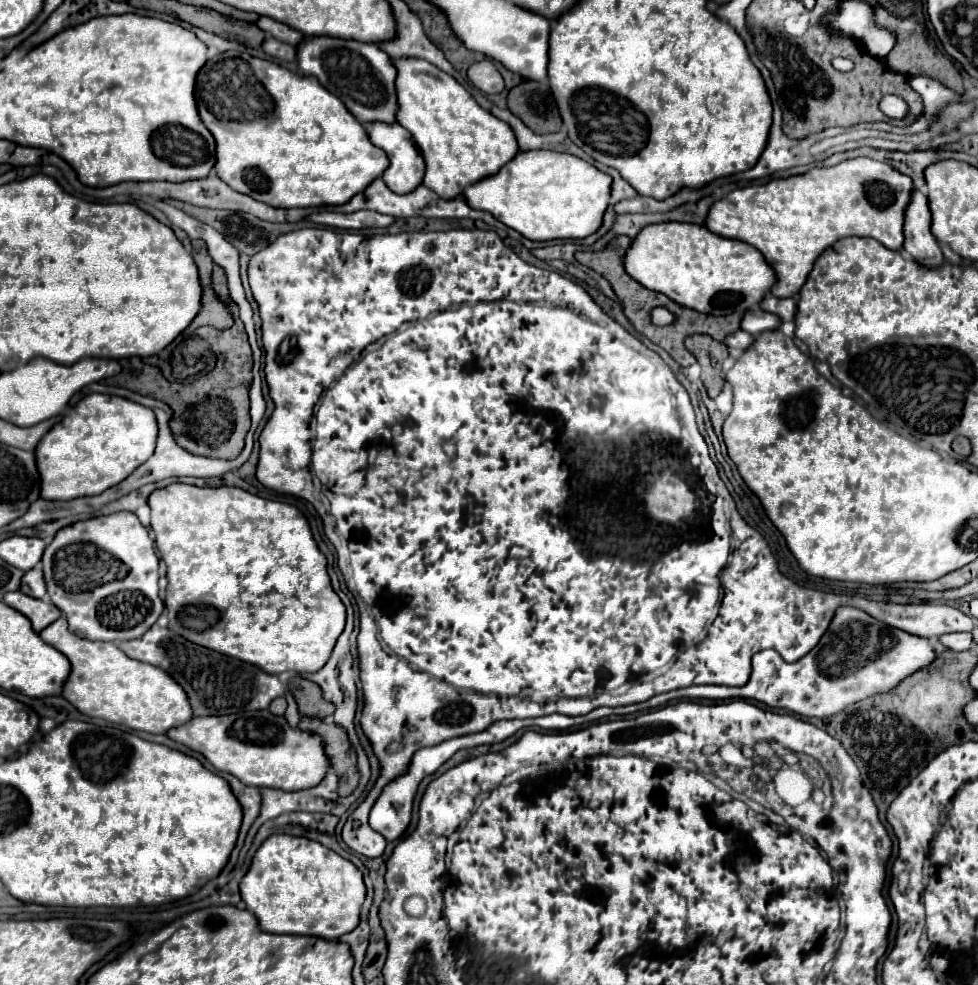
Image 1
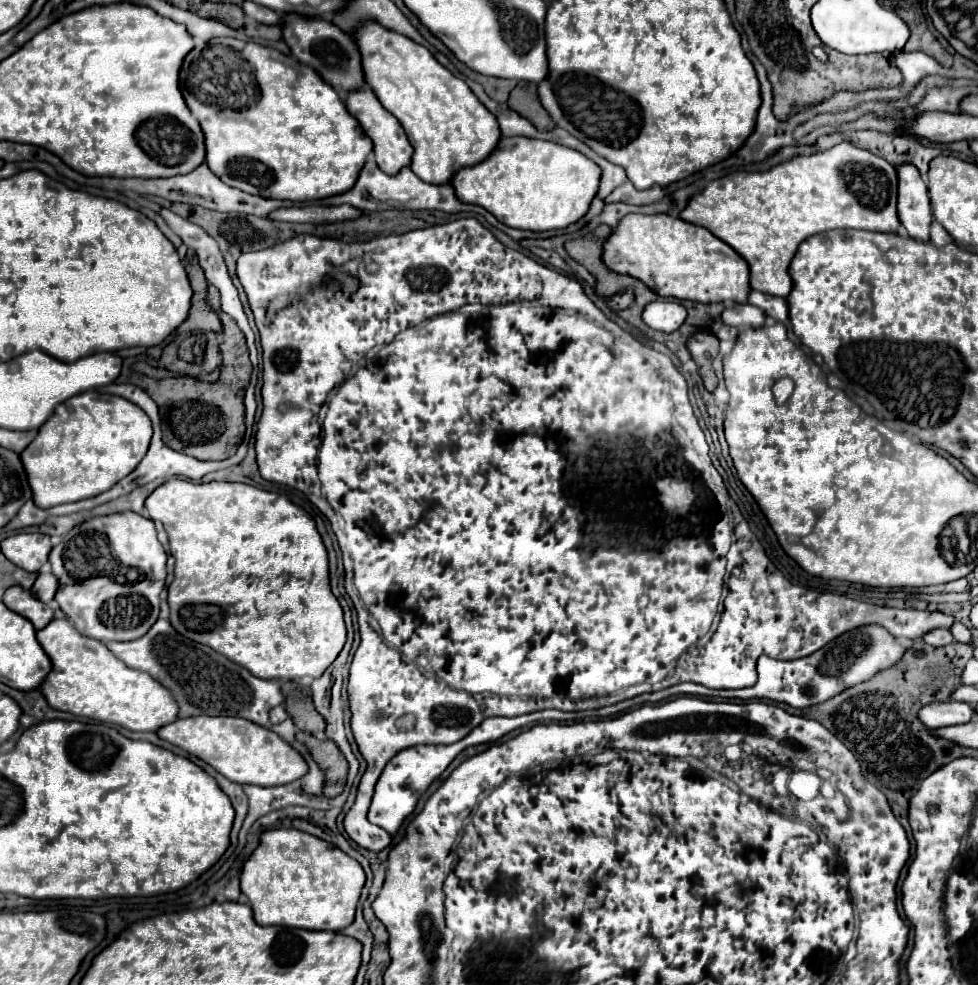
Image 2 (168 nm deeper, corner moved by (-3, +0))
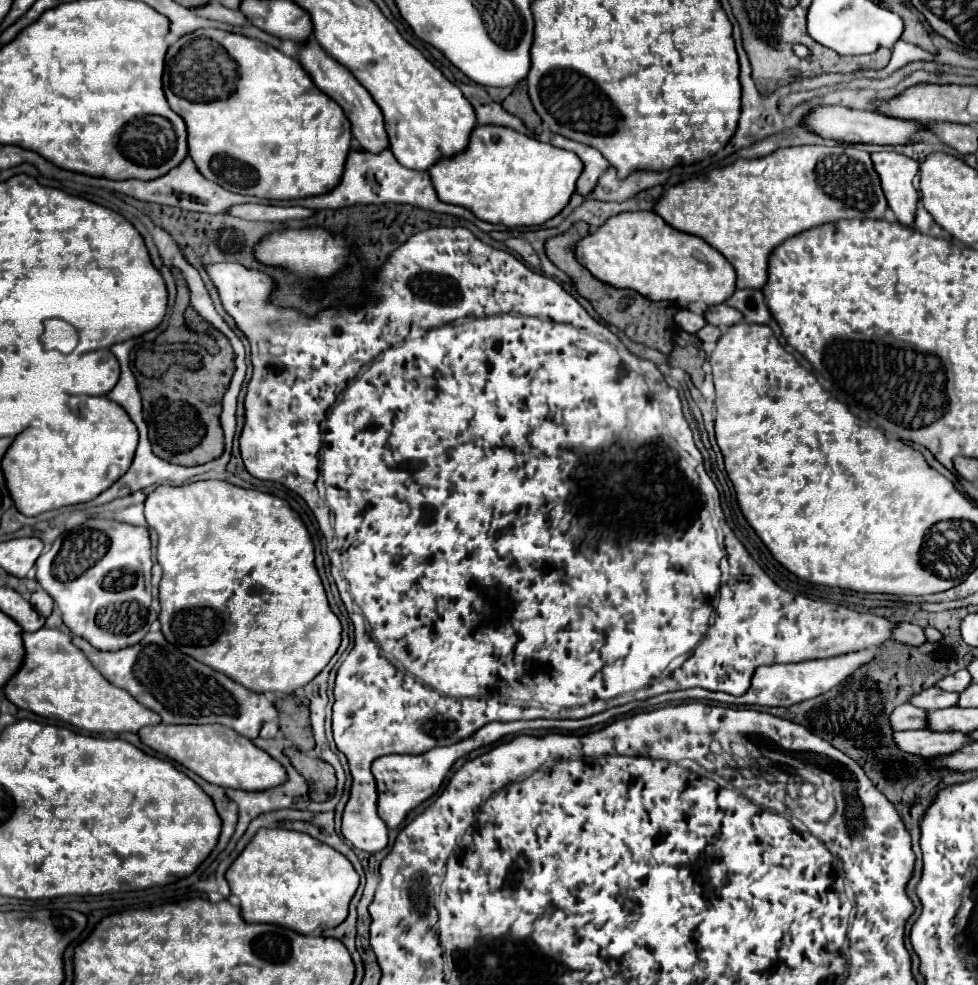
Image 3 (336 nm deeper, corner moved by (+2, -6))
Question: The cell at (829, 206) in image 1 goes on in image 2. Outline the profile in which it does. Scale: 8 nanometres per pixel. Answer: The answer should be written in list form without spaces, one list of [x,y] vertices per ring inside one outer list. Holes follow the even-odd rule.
[[[837,144],[827,152],[813,156],[797,156],[791,162],[779,164],[769,172],[759,174],[733,174],[729,178],[713,180],[707,188],[697,194],[689,206],[681,212],[681,218],[707,228],[717,238],[735,248],[751,268],[751,288],[787,298],[793,280],[789,274],[789,264],[795,258],[799,244],[815,234],[853,228],[853,230],[871,230],[871,232],[887,232],[895,234],[899,228],[897,218],[897,170],[887,160],[871,154],[869,150],[861,150],[853,144]]]

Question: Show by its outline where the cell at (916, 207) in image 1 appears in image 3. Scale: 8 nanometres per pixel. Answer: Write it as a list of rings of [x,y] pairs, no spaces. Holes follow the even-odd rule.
[[[874,152],[870,158],[880,176],[884,196],[890,200],[888,206],[896,214],[896,220],[904,226],[912,226],[918,204],[918,192],[912,184],[912,178],[918,174],[918,162],[898,152]]]

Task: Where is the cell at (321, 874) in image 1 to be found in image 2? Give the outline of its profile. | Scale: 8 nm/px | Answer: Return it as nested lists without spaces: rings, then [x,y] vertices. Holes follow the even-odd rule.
[[[267,830],[261,834],[259,846],[247,858],[241,872],[241,892],[249,898],[253,918],[259,926],[289,926],[305,930],[331,930],[347,928],[355,918],[355,908],[365,884],[365,872],[357,860],[347,856],[337,846],[299,830]]]

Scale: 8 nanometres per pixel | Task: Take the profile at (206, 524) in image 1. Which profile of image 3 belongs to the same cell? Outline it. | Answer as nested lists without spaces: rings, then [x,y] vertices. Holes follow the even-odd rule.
[[[202,480],[202,482],[184,484],[184,486],[158,486],[146,498],[146,522],[158,534],[156,560],[162,566],[162,580],[160,580],[162,610],[158,620],[162,624],[162,634],[166,636],[166,640],[170,640],[170,644],[178,646],[184,654],[194,656],[198,662],[214,668],[216,672],[230,676],[234,682],[254,692],[284,692],[284,694],[292,694],[296,688],[306,686],[312,678],[316,678],[322,672],[328,660],[336,654],[340,646],[340,632],[342,632],[340,620],[334,616],[334,612],[328,606],[322,580],[314,566],[314,546],[310,540],[310,534],[304,522],[300,520],[298,512],[292,510],[286,500],[268,492],[246,490],[220,480]]]

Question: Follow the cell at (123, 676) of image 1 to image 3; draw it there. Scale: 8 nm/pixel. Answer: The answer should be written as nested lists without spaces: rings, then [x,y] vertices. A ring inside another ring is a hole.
[[[40,628],[36,632],[24,632],[22,642],[24,662],[2,686],[6,698],[18,708],[68,722],[88,732],[138,732],[144,726],[160,724],[156,712],[136,702],[126,690],[112,686],[64,632]]]

